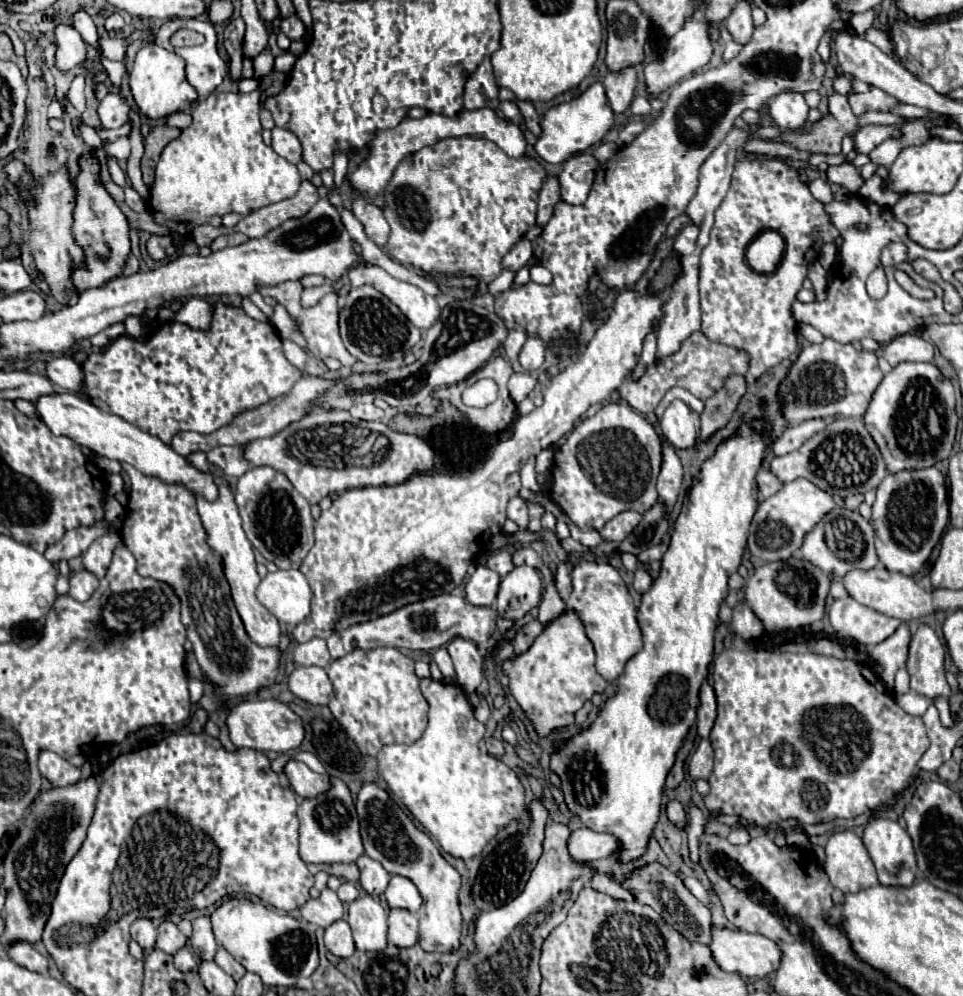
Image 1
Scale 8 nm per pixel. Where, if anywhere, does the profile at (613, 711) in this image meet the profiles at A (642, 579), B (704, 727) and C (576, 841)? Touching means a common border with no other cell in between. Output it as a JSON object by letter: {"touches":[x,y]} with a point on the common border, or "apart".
{"A":{"touches":[648,589]},"B":{"touches":[698,693]},"C":{"touches":[608,832]}}

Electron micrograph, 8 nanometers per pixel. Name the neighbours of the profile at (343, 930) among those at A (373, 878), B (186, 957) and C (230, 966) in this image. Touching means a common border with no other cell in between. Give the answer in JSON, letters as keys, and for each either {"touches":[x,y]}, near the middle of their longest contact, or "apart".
{"A":"apart","B":"apart","C":"apart"}

